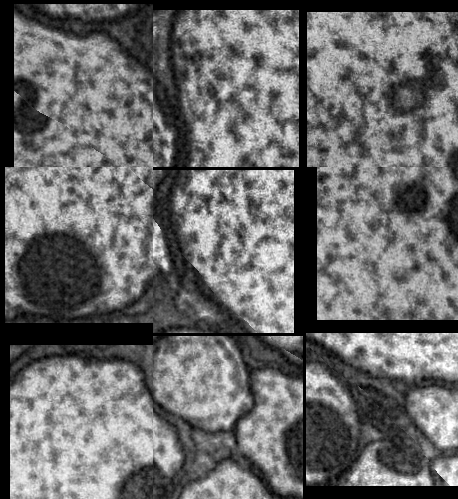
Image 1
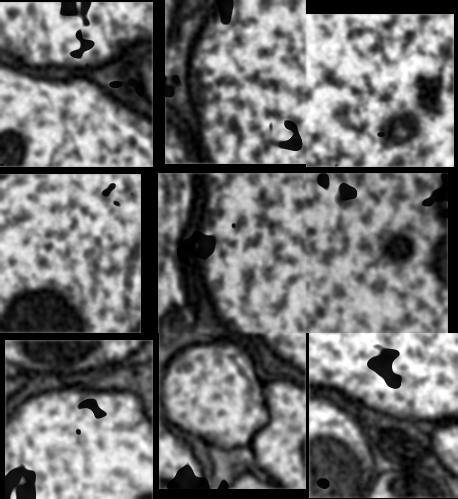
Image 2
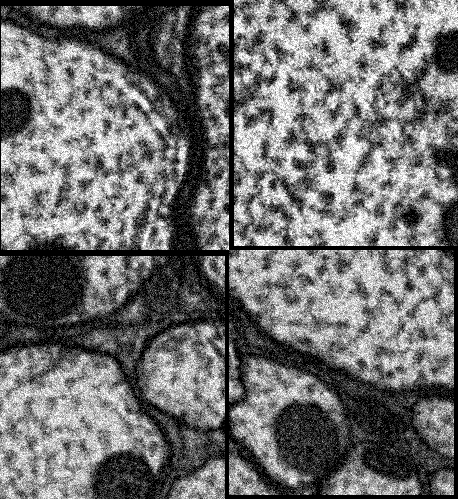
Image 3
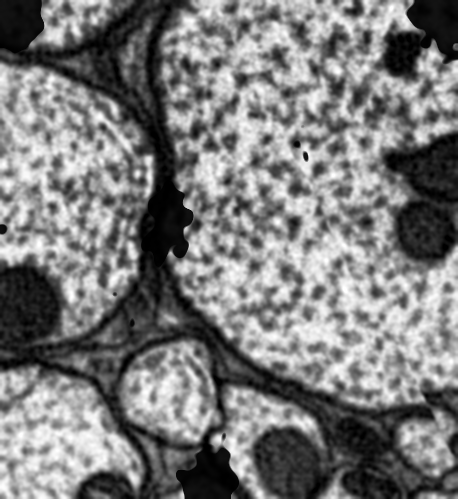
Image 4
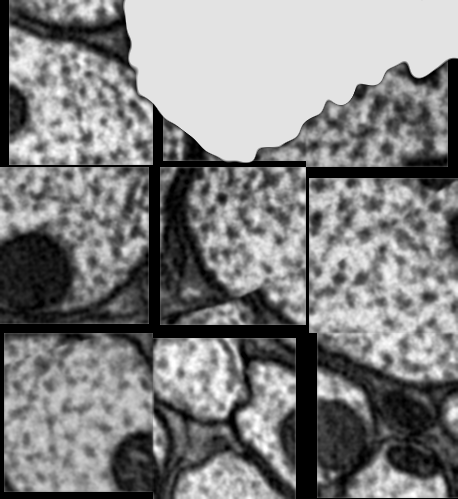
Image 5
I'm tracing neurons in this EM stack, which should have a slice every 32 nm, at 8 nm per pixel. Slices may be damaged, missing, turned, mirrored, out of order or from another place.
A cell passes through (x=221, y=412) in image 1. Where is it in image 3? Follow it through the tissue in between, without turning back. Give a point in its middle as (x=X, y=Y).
(x=190, y=371)

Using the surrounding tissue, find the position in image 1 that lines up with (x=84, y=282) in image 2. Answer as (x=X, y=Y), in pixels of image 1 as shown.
(x=104, y=228)

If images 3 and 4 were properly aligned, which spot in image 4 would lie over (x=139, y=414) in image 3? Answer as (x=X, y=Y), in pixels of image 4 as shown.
(x=120, y=434)

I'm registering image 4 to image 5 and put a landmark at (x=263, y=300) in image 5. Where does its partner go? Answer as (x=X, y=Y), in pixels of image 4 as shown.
(x=217, y=336)

